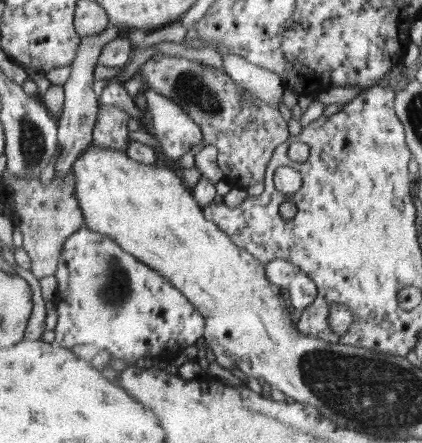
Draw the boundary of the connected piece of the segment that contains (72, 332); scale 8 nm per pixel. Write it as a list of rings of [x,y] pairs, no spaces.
[[[82,227],[78,232],[73,233],[73,236],[70,236],[68,240],[65,240],[64,251],[61,252],[60,255],[59,267],[54,275],[57,277],[58,289],[53,301],[55,301],[57,313],[59,313],[57,324],[55,324],[55,329],[53,329],[55,333],[55,343],[64,345],[67,349],[74,349],[77,345],[81,345],[82,347],[90,347],[95,350],[107,350],[113,358],[123,359],[124,362],[133,365],[137,359],[147,355],[152,358],[155,356],[166,356],[171,359],[177,354],[182,353],[189,345],[196,343],[200,337],[204,336],[205,327],[207,325],[205,317],[180,293],[168,278],[160,274],[156,269],[153,269],[152,266],[145,265],[144,262],[133,257],[133,254],[127,253],[124,249],[121,249],[121,246],[116,241],[113,241],[104,234],[96,233],[95,230]]]

